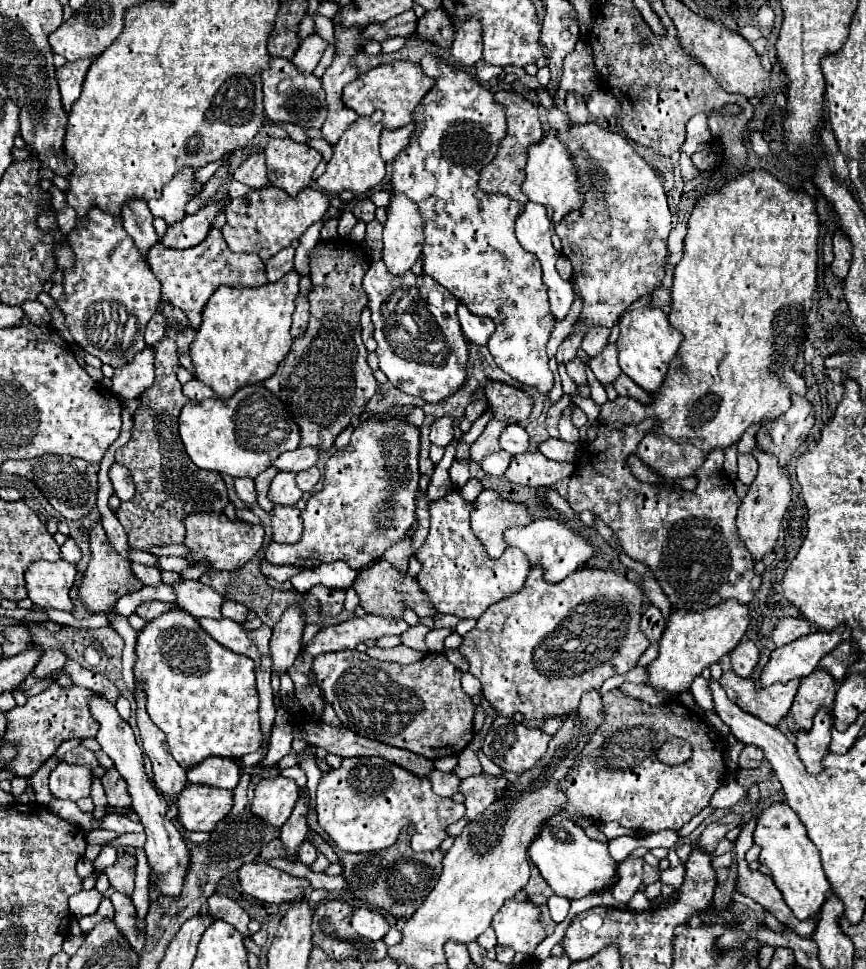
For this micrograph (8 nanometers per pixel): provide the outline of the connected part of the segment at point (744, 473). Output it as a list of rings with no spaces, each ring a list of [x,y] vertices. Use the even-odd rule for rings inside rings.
[[[739,455],[739,481],[743,481],[745,485],[751,485],[751,481],[757,475],[757,461],[753,459],[753,455]]]

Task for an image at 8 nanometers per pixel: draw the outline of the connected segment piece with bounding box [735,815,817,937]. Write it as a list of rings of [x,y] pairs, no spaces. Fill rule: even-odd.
[[[755,815],[751,817],[751,821],[743,823],[743,831],[741,831],[741,835],[735,843],[735,859],[737,859],[735,891],[751,897],[757,903],[761,903],[787,929],[793,929],[801,937],[811,937],[815,927],[817,927],[817,919],[807,919],[807,921],[795,919],[795,915],[789,911],[781,891],[775,887],[773,879],[769,875],[763,875],[761,871],[749,869],[749,863],[745,861],[745,851],[749,851],[751,845],[753,845],[753,839],[751,839],[753,827],[755,827]]]

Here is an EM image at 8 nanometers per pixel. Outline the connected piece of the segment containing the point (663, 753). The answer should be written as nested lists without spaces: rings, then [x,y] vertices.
[[[671,737],[665,745],[661,745],[661,749],[657,751],[657,757],[665,765],[679,765],[679,763],[685,763],[691,759],[691,747],[689,747],[689,743],[685,743],[685,739]]]

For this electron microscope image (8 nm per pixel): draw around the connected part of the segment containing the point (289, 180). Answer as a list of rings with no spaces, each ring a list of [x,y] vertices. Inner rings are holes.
[[[269,139],[265,145],[269,183],[297,195],[311,185],[311,175],[321,161],[319,151],[291,139]]]

